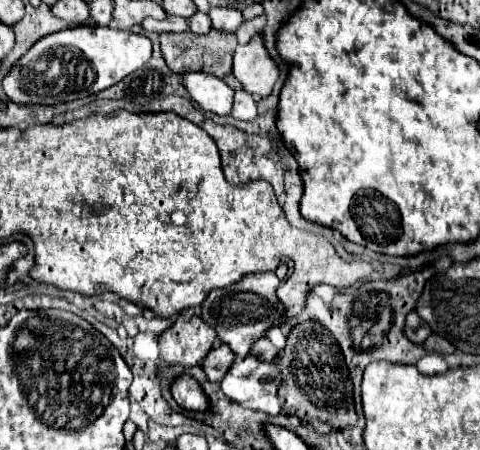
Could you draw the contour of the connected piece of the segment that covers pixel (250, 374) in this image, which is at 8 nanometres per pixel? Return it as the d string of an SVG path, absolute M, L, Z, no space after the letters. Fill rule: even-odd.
M255 356L233 362L225 378L221 380L223 394L241 404L243 408L265 412L269 416L281 414L277 400L277 384L281 376L273 364L259 362Z

